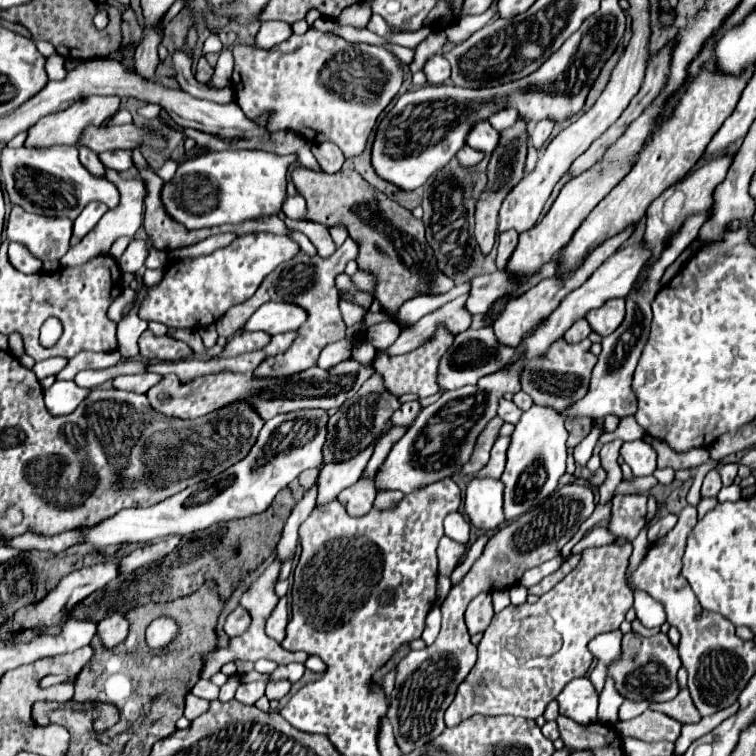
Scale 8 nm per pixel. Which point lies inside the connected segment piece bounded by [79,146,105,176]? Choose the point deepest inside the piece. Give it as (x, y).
(90, 159)

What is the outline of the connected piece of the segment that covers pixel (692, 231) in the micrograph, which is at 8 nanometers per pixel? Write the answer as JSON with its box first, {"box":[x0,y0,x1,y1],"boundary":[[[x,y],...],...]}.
{"box":[559,212,707,420],"boundary":[[[707,212],[703,214],[695,214],[695,218],[687,220],[687,226],[683,226],[683,230],[679,230],[677,234],[671,236],[667,248],[661,254],[661,260],[655,262],[641,280],[641,288],[639,292],[631,290],[631,294],[627,296],[627,316],[623,320],[623,324],[609,336],[603,338],[603,350],[599,354],[599,360],[593,368],[593,376],[591,376],[591,386],[587,390],[587,394],[573,402],[569,408],[565,408],[563,412],[559,412],[565,420],[573,420],[573,418],[605,418],[605,414],[617,414],[619,418],[635,414],[635,394],[631,390],[631,378],[635,372],[635,366],[639,362],[639,356],[643,352],[643,346],[647,344],[649,338],[649,326],[651,326],[651,302],[655,298],[655,294],[659,292],[661,284],[661,276],[665,272],[665,268],[697,238],[697,232],[701,228],[701,224],[707,220]]]}

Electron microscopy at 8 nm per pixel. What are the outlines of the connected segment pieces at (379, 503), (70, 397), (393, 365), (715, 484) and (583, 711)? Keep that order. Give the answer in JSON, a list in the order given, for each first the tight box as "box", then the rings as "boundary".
[{"box":[373,492,403,510],"boundary":[[[395,492],[395,494],[377,494],[373,506],[377,510],[391,510],[391,508],[395,508],[395,504],[401,502],[401,498],[403,498],[403,494],[399,494],[399,492]]]},{"box":[45,380,89,416],"boundary":[[[57,380],[45,390],[45,406],[53,416],[65,416],[71,414],[89,392],[89,388],[77,386],[73,380]]]},{"box":[375,324,455,398],"boundary":[[[439,324],[435,334],[429,340],[425,340],[417,350],[411,350],[411,352],[401,354],[401,356],[389,356],[387,352],[377,352],[375,370],[383,376],[387,392],[391,392],[395,396],[415,394],[417,398],[425,398],[425,396],[431,396],[431,394],[439,392],[439,382],[437,382],[439,362],[441,362],[443,354],[451,348],[453,340],[455,340],[455,336],[451,334],[451,330],[443,324]]]},{"box":[701,470,723,498],"boundary":[[[711,470],[711,472],[707,472],[707,476],[705,476],[705,480],[703,480],[701,498],[715,498],[721,488],[723,488],[723,482],[721,482],[719,472],[717,472],[717,470]]]},{"box":[557,676,599,722],"boundary":[[[581,676],[571,680],[563,692],[557,696],[559,712],[575,718],[577,722],[593,722],[597,720],[597,700],[599,694],[593,690],[595,686],[589,682],[589,676]]]}]

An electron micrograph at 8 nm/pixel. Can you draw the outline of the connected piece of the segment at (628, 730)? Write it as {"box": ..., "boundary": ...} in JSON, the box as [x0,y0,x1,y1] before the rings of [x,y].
{"box":[615,710,681,742],"boundary":[[[645,710],[641,716],[627,720],[627,722],[615,722],[615,728],[623,736],[633,736],[643,742],[657,742],[657,740],[671,740],[679,738],[681,724],[675,722],[671,716],[655,710]]]}

